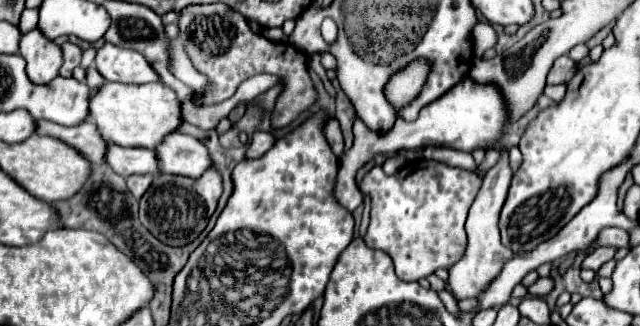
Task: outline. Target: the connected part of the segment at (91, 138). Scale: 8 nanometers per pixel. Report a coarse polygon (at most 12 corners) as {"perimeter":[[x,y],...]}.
{"perimeter":[[38,120],[38,134],[66,140],[92,164],[106,162],[108,142],[92,120],[62,128]]}

